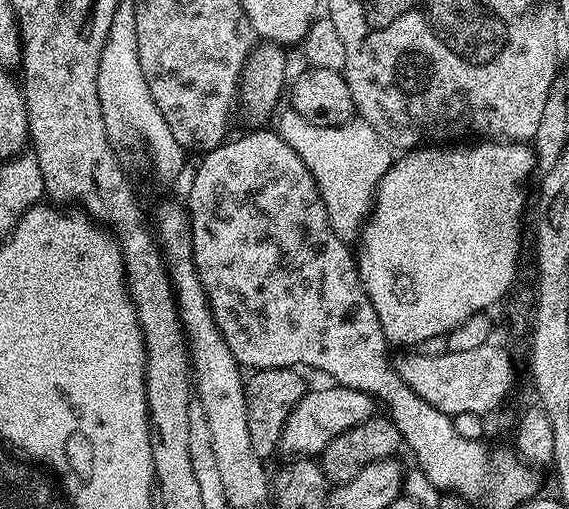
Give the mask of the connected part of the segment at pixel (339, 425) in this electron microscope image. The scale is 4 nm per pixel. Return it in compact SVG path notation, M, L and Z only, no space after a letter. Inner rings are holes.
M329 386L319 391L307 390L296 409L292 409L278 442L281 454L286 454L286 457L321 456L323 449L336 437L340 437L340 433L375 418L376 400L373 395L347 387Z

